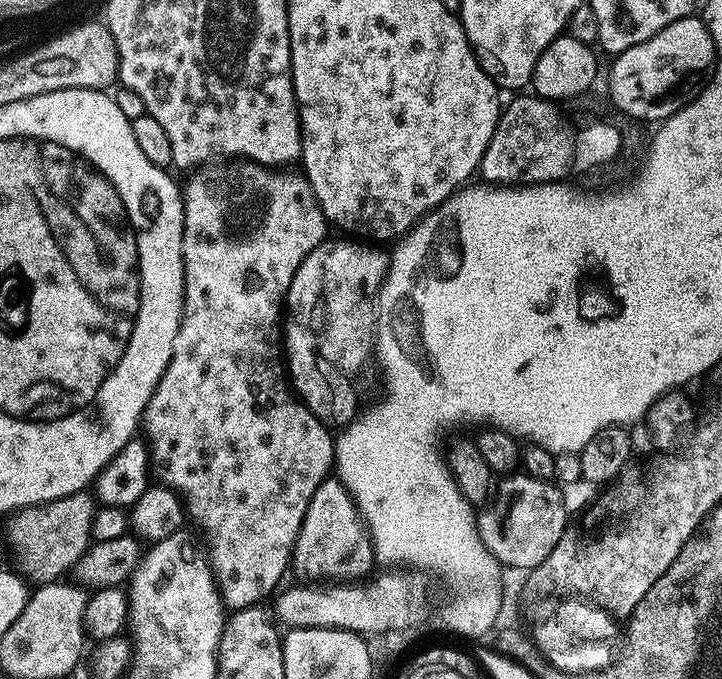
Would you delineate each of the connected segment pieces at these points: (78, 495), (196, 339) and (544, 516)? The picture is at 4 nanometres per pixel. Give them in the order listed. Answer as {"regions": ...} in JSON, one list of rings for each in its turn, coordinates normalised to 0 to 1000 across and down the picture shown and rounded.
{"regions":[[[[114,723],[114,725],[104,725],[101,730],[87,730],[86,733],[80,733],[79,736],[65,736],[61,742],[43,742],[40,748],[25,748],[21,753],[15,756],[10,761],[11,766],[11,773],[7,775],[6,778],[6,795],[8,800],[11,800],[11,813],[14,817],[17,817],[17,831],[15,835],[21,838],[24,844],[35,856],[43,857],[46,854],[46,862],[54,863],[58,860],[69,860],[78,856],[82,856],[84,853],[83,848],[87,845],[89,841],[94,841],[97,838],[101,838],[104,835],[104,831],[107,826],[111,825],[114,816],[119,811],[122,811],[122,804],[125,800],[126,794],[126,784],[127,784],[127,756],[130,753],[130,736],[126,729],[120,723]]],[[[442,296],[435,303],[427,297],[424,303],[404,303],[385,309],[374,309],[368,327],[346,321],[360,321],[360,312],[341,312],[341,327],[332,312],[307,312],[310,318],[285,318],[277,309],[263,309],[255,315],[255,349],[252,351],[252,374],[255,376],[255,455],[249,464],[247,492],[241,498],[241,515],[224,557],[211,577],[208,592],[199,601],[197,636],[205,641],[202,660],[208,667],[208,689],[223,714],[230,717],[252,738],[253,750],[262,767],[277,776],[283,788],[283,801],[288,806],[285,823],[294,839],[294,851],[299,857],[306,885],[317,897],[348,895],[361,888],[364,878],[375,879],[389,865],[388,853],[393,841],[400,841],[404,829],[407,798],[413,792],[413,781],[418,775],[418,763],[424,763],[424,745],[429,745],[429,733],[435,733],[435,722],[456,705],[463,689],[463,642],[458,635],[424,599],[402,570],[396,552],[396,524],[391,517],[391,461],[396,454],[396,437],[402,427],[402,415],[418,392],[418,386],[440,361],[447,359],[456,346],[457,325],[443,306]]],[[[711,698],[702,703],[697,713],[698,732],[694,733],[693,742],[704,750],[698,754],[698,767],[694,769],[693,778],[681,760],[666,758],[662,766],[670,803],[686,816],[699,838],[744,837],[747,831],[756,828],[756,822],[762,822],[762,816],[789,770],[781,730],[769,711],[741,707],[730,698]]]]}

